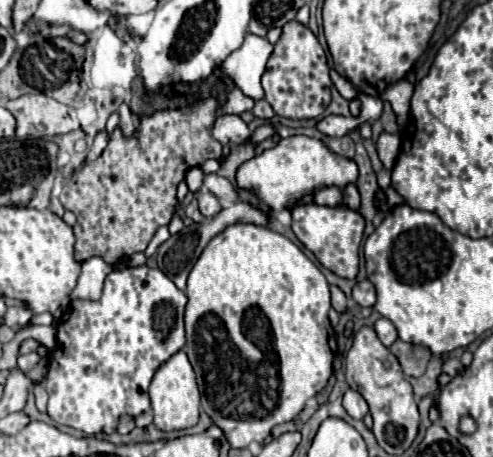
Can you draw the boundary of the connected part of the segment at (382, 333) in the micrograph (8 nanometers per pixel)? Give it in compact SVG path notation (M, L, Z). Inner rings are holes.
M386 318L376 320L374 330L376 330L376 334L378 334L378 338L380 338L380 342L382 342L384 346L390 346L390 344L398 338L398 332L396 332L394 324L392 324L390 320L386 320Z

